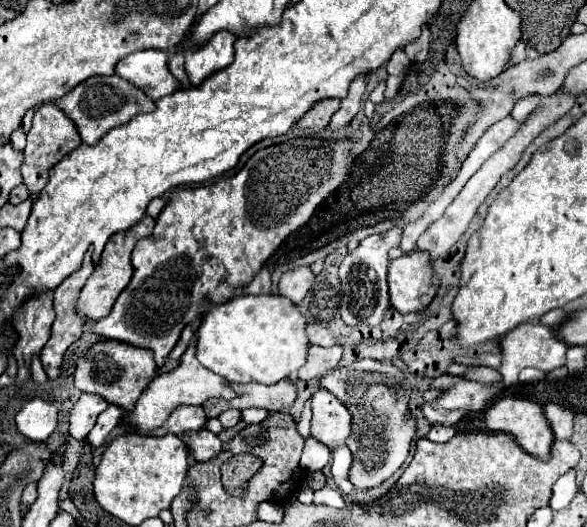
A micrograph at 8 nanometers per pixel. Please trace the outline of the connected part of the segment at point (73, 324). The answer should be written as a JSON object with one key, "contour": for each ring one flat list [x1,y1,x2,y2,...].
{"contour":[[85,256,83,266,81,266,77,272,73,272,69,278,65,278,65,280,55,288,55,312,57,312,57,318,55,318,55,322,53,322,53,328,51,328,51,338,49,338,49,342,45,344,45,348,41,350,43,368,45,368,45,372,47,372,49,378,57,378,57,376,59,376,59,366,61,366,61,362,63,362,65,350,67,350,75,340,79,340,81,334,83,334,85,320,83,320,83,318,79,316,79,312,77,312,77,300,79,300,79,294,81,294,83,284,85,284,87,278,93,274,93,268,95,268,95,266,93,266,91,256]]}

